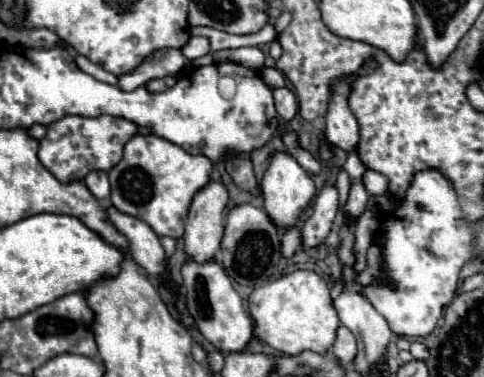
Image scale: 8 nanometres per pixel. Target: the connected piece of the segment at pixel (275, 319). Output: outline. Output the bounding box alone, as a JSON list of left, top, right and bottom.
[249,270,339,356]

